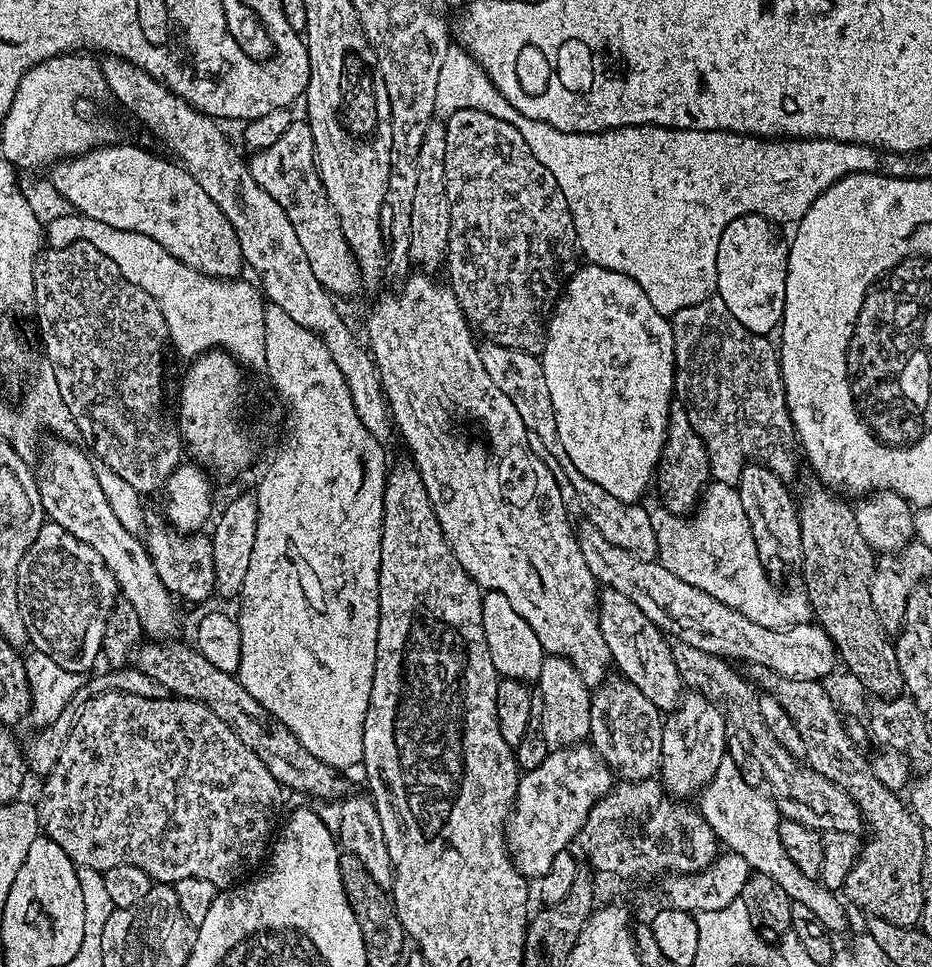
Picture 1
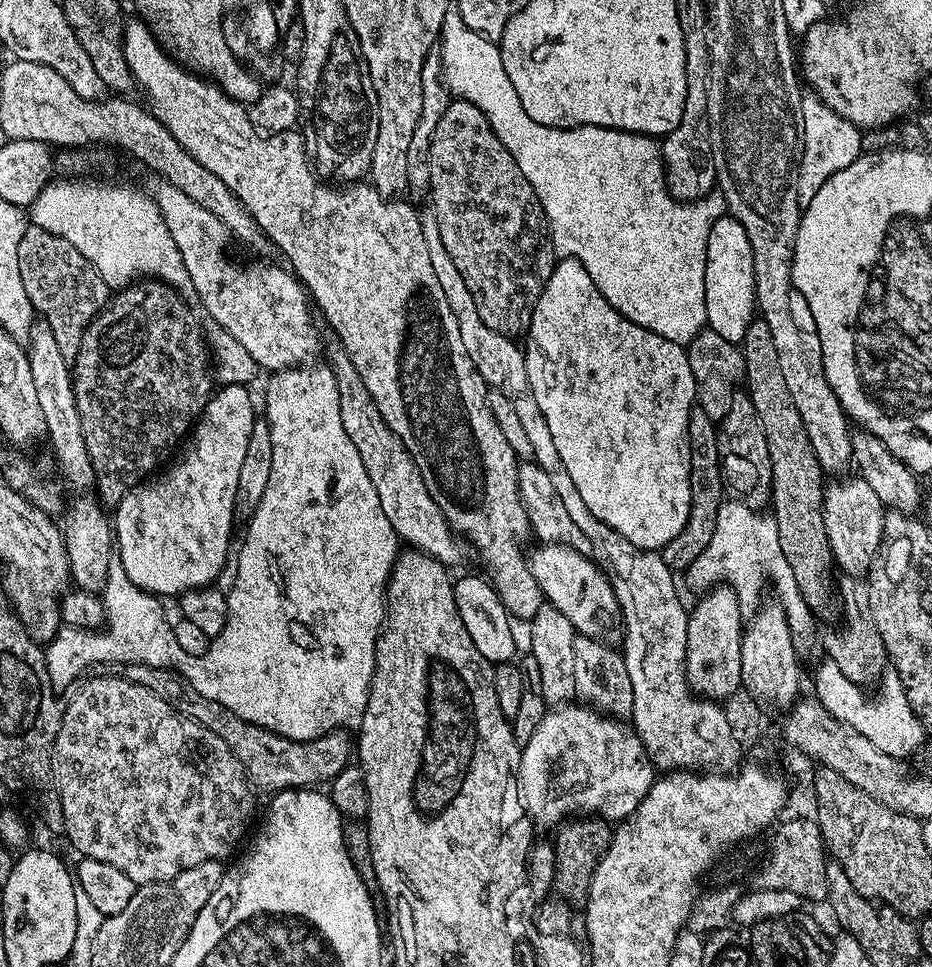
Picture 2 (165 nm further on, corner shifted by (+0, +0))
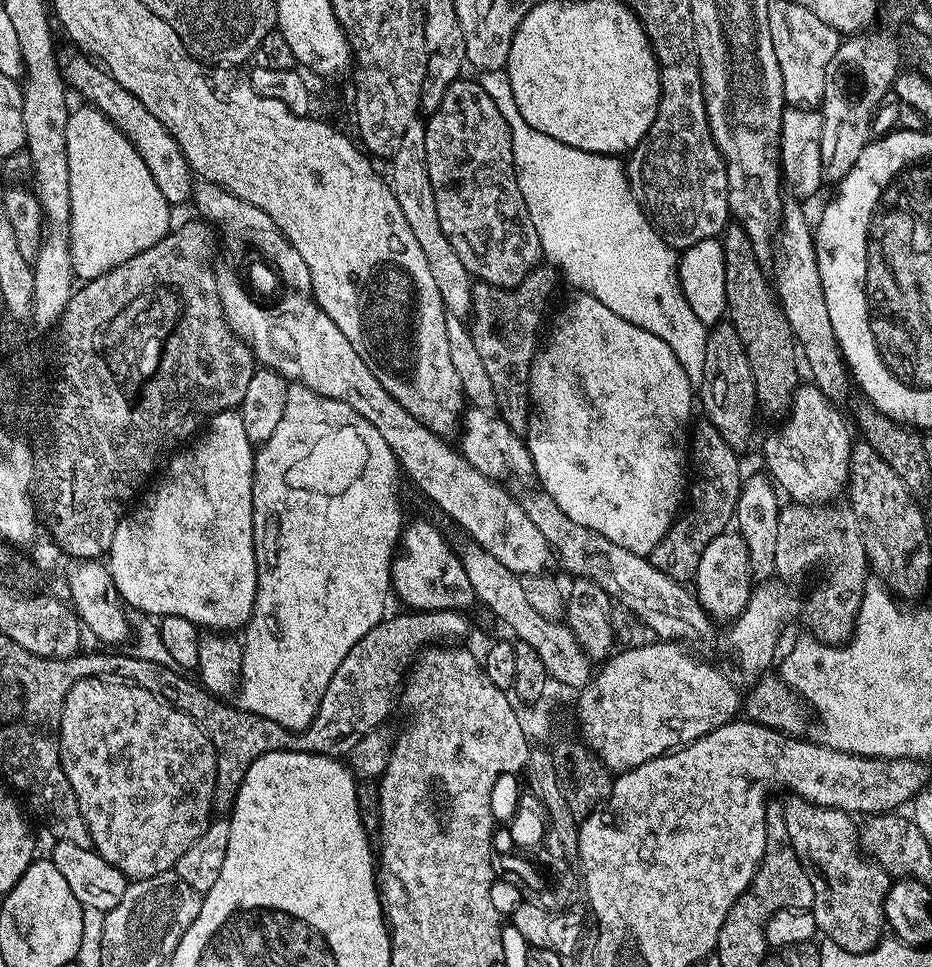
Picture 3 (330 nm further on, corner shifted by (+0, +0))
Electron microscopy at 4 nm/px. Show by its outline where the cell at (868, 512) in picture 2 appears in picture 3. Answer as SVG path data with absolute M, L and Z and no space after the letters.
M801 383L792 396L785 424L764 440L764 464L771 479L785 497L788 495L797 504L824 506L848 487L854 432L848 429L840 411L815 383Z

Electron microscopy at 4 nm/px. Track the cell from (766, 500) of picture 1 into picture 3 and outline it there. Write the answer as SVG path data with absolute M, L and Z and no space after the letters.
M721 322L711 329L706 338L706 366L698 386L698 400L704 403L707 423L713 424L730 447L743 450L752 436L752 415L758 412L756 383L742 346L738 330L731 322Z

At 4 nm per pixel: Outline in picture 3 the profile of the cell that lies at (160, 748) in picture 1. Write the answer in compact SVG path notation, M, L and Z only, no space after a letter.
M89 678L78 682L66 694L66 702L62 706L62 718L60 719L60 761L62 770L72 787L74 798L78 802L78 810L88 827L88 833L92 839L92 848L110 866L114 866L122 875L132 880L145 880L151 876L157 876L163 872L171 872L175 869L178 858L202 838L202 834L208 829L214 816L214 801L216 798L216 751L210 742L210 738L204 729L191 720L186 713L175 708L173 704L167 704L159 696L150 694L150 690L139 688L133 684L122 684L119 680L111 678Z

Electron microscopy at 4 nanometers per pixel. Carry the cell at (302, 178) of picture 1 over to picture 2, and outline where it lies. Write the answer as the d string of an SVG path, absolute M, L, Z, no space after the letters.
M135 19L128 20L124 25L124 39L122 41L124 57L130 66L135 83L139 87L141 84L144 87L145 94L152 99L150 111L168 127L170 134L174 134L174 138L178 138L178 142L194 159L202 162L202 166L206 166L206 170L210 170L210 174L218 174L218 178L222 178L222 182L226 182L226 186L230 186L232 193L244 203L244 209L256 219L256 225L264 231L269 241L275 247L277 244L284 251L284 256L289 260L287 263L296 279L304 285L319 313L321 310L325 318L328 319L329 324L336 331L337 338L340 339L337 341L346 350L346 354L358 370L358 374L362 374L362 382L366 382L366 390L370 390L370 398L374 398L374 406L378 406L378 414L382 414L386 426L390 426L390 430L394 430L394 434L402 442L402 446L406 446L406 450L414 458L416 465L420 467L422 482L426 482L426 490L430 490L430 498L434 498L434 502L438 502L438 510L442 510L442 514L448 519L448 525L450 525L452 531L466 538L469 545L474 549L475 555L477 552L484 559L484 564L488 567L489 573L487 572L487 575L490 577L490 583L495 588L496 593L500 595L500 600L509 613L517 621L531 621L542 606L542 597L532 568L528 565L528 556L526 552L520 549L520 544L516 541L516 536L522 535L524 531L527 533L530 528L528 512L520 500L520 491L518 490L518 474L520 473L518 459L514 450L506 442L505 435L502 434L498 422L495 421L494 414L488 405L490 389L484 383L482 375L478 374L478 370L475 369L469 355L466 354L465 344L461 341L461 335L458 332L458 322L455 321L450 304L446 302L446 297L442 292L441 283L438 282L437 275L434 274L433 263L430 262L430 250L427 249L420 225L421 213L417 210L415 212L404 201L404 198L386 198L368 182L352 182L347 186L333 186L331 183L325 182L316 175L304 150L304 137L299 131L262 134L260 129L255 128L250 122L248 108L245 105L239 104L238 101L231 100L229 96L224 95L224 91L220 89L219 84L185 68L179 60L165 51L159 39L154 35L152 29L144 23L143 19Z

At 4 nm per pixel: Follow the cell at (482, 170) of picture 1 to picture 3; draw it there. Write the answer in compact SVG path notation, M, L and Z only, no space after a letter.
M461 78L453 82L446 94L442 94L440 109L427 117L425 146L426 170L434 190L439 225L469 275L476 280L498 284L522 282L522 278L541 263L540 239L538 230L534 230L530 222L530 210L526 210L526 202L518 186L512 131L498 106L494 106L494 98L490 98L475 79Z

